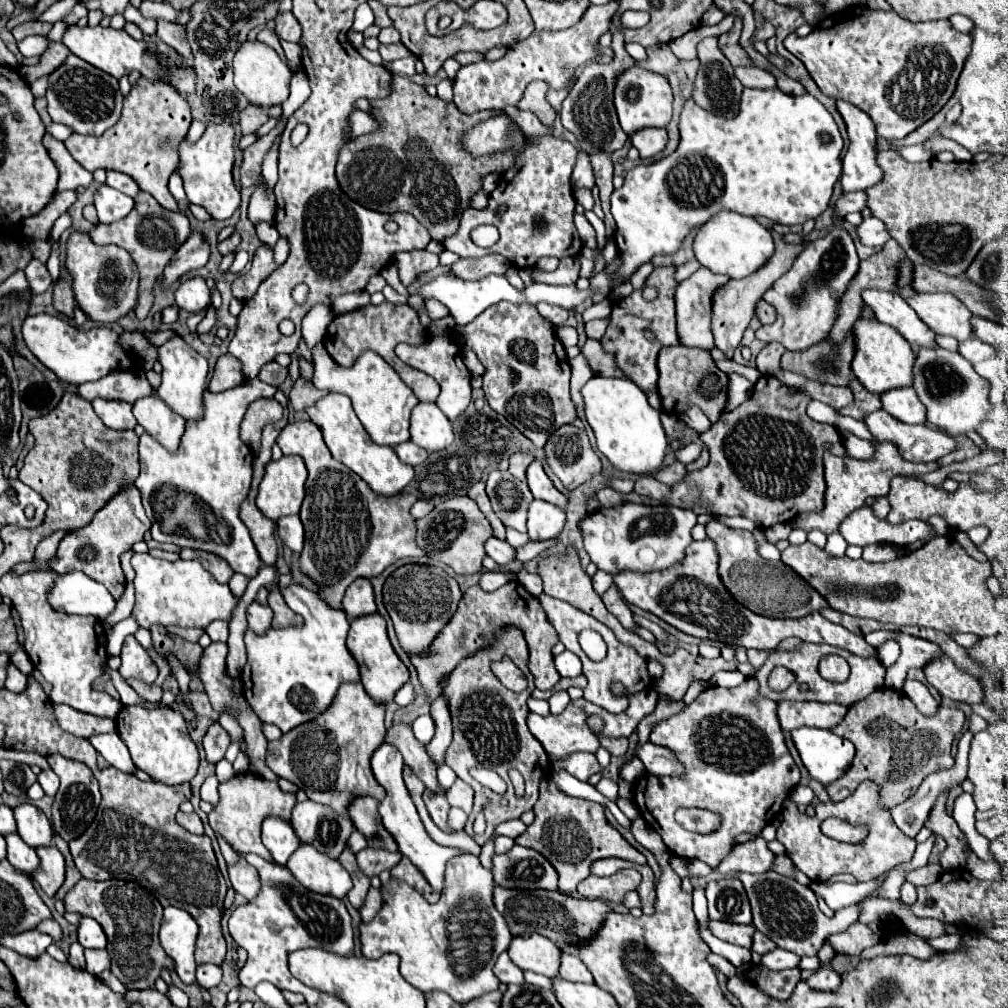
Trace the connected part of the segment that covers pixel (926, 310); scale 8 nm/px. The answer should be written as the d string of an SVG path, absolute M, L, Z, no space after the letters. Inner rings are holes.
M920 293L906 301L934 333L950 335L958 341L974 337L974 329L970 327L972 315L966 311L964 303L958 303L958 299L954 299L954 295Z

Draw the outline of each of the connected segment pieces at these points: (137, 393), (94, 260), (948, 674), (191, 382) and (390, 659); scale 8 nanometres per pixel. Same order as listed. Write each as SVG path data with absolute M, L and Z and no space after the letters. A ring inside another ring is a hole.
M142 369L134 371L114 371L94 383L84 383L76 387L76 395L86 401L100 399L118 399L126 403L136 403L142 397L152 395L154 389L146 381L146 375Z
M74 231L66 241L64 269L72 275L76 303L90 319L100 323L118 321L136 305L140 277L138 267L134 267L134 259L130 259L126 249L114 245L94 245L88 233Z
M944 657L932 661L930 665L926 665L924 673L930 685L934 685L942 697L968 705L984 703L984 691L980 681L968 673L962 673L952 659Z
M174 337L160 347L160 363L162 363L164 371L162 371L162 385L156 389L158 397L162 397L162 401L170 409L174 409L174 413L182 415L186 421L202 419L202 415L204 415L204 403L202 401L204 401L204 391L208 389L208 361L202 355L198 355L190 345L186 345L182 341L182 337Z
M378 613L366 615L364 619L354 619L350 623L346 647L350 649L350 653L354 655L354 659L360 665L362 685L364 685L366 693L376 703L392 703L398 689L410 679L410 673L408 673L406 665L400 661L400 657L396 655L394 647L390 645L390 639L388 639L388 633L386 633L386 621Z

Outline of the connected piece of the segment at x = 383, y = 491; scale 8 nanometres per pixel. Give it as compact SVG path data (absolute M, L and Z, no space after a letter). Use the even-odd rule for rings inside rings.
M330 393L330 395L322 397L320 401L316 401L312 407L308 407L306 413L320 427L332 457L336 461L344 463L356 475L360 475L370 485L372 491L376 491L380 495L398 495L414 479L414 469L410 465L404 465L398 459L398 455L394 453L394 449L380 447L368 437L364 425L358 421L358 417L356 417L356 413L352 409L350 397ZM328 425L332 425L332 427L328 427Z

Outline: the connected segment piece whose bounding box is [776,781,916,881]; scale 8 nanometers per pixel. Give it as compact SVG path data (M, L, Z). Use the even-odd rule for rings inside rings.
M870 781L860 783L854 795L850 795L844 801L818 803L814 817L798 815L796 803L792 799L786 799L786 805L782 811L784 811L784 825L778 827L776 837L786 847L786 853L792 859L792 863L800 871L804 871L812 881L828 881L830 877L840 873L850 873L858 881L870 881L890 871L892 867L910 861L916 851L916 839L902 835L902 831L898 831L894 821L890 821L890 809L880 807L880 787ZM826 817L840 817L854 827L866 827L868 835L860 843L852 843L852 845L840 843L836 839L828 839L820 831L820 825Z

